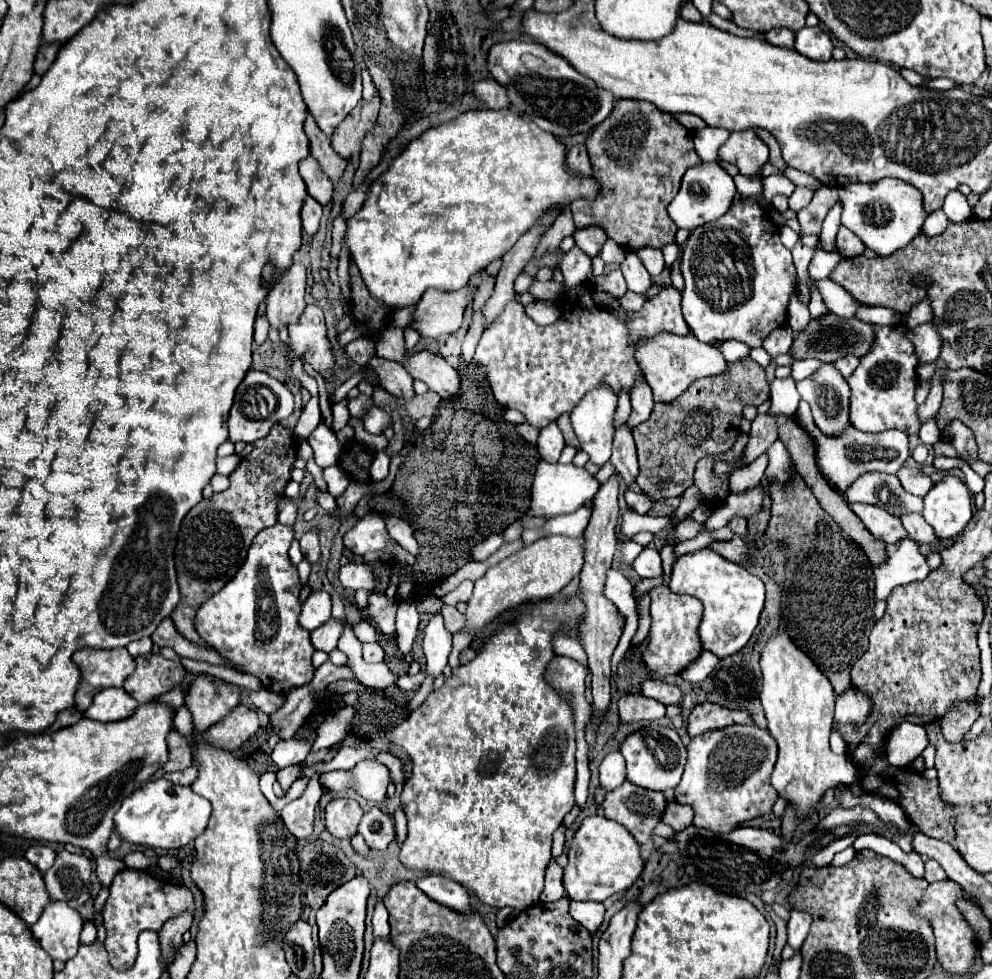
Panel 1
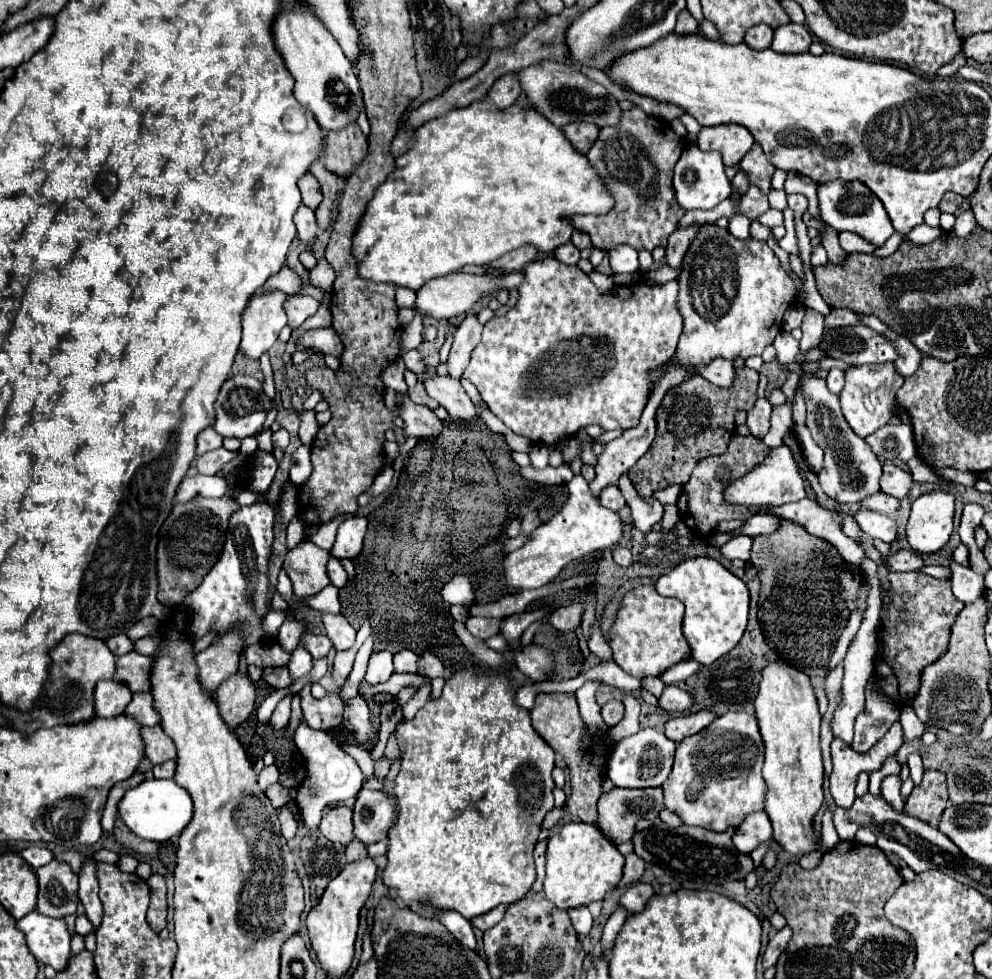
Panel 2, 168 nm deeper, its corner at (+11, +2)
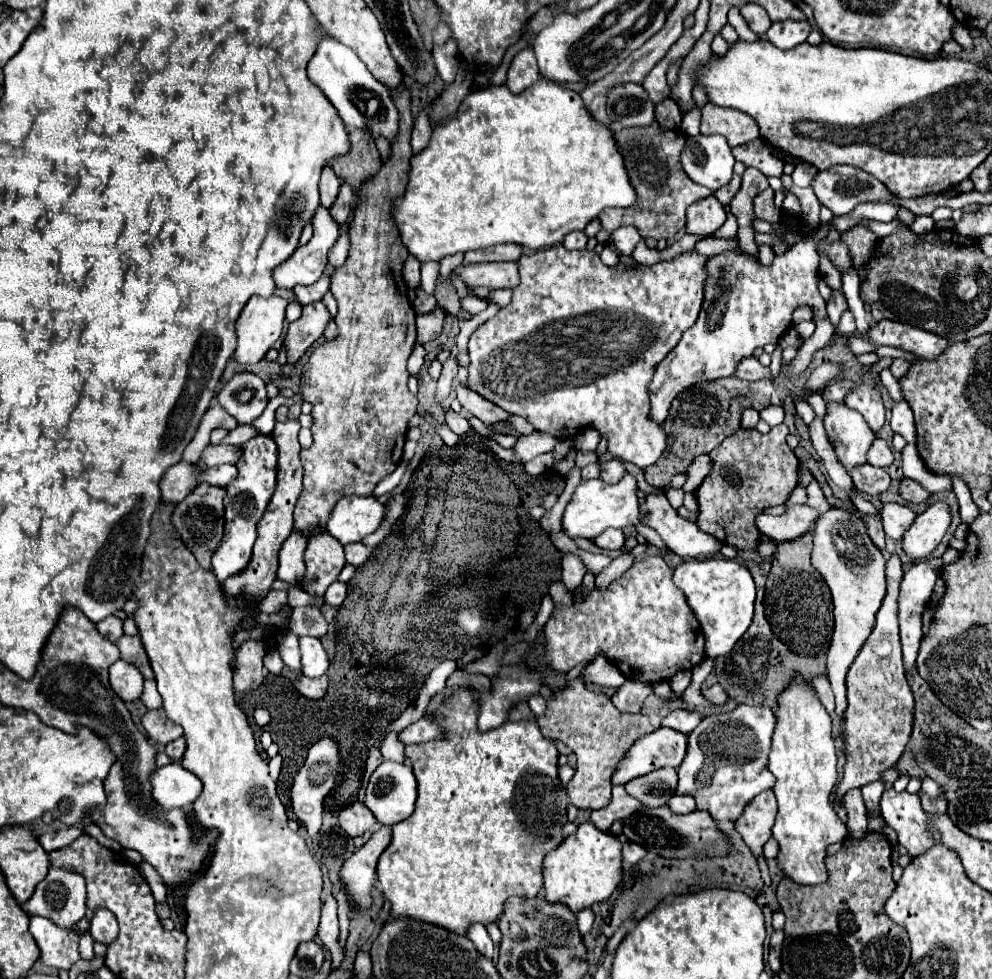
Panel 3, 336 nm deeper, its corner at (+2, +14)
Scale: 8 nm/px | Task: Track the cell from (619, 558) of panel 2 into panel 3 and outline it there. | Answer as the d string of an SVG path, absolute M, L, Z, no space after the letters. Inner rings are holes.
M607 528L607 532L599 534L595 540L591 540L595 546L603 550L619 550L625 544L625 534L619 528Z

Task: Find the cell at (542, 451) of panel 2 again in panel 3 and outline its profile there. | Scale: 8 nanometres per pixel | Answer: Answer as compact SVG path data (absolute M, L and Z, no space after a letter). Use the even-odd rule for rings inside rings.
M541 454L541 456L537 456L535 460L523 464L523 468L525 468L525 472L527 472L529 476L539 476L539 474L543 474L545 470L549 470L551 466L553 466L553 454Z

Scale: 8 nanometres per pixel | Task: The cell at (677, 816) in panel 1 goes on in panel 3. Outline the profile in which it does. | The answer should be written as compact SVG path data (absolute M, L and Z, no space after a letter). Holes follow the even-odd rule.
M671 796L671 800L667 804L677 814L687 814L687 812L693 812L695 810L693 796Z

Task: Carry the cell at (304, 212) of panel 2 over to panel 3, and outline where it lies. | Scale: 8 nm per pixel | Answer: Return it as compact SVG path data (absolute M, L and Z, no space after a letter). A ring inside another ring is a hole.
M319 206L315 216L313 216L313 238L305 246L299 246L287 262L283 262L279 268L275 268L275 284L277 284L277 288L293 288L297 284L313 284L313 282L317 282L319 276L323 274L325 266L327 266L327 252L331 250L331 246L335 244L337 238L339 238L339 226L329 216L329 210Z

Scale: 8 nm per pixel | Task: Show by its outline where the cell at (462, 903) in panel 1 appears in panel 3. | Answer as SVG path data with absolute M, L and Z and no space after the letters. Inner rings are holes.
M471 924L469 932L467 932L467 938L475 944L479 954L487 956L487 960L493 960L495 948L493 948L493 942L491 942L491 938L489 938L489 934L487 934L483 924Z

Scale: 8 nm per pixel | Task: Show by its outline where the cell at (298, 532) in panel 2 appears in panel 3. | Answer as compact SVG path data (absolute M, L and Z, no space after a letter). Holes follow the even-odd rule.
M295 530L283 542L283 548L279 552L279 570L277 570L277 578L281 582L291 586L301 586L303 572L305 572L305 560L303 560L305 544L307 544L307 538L303 538L303 534Z

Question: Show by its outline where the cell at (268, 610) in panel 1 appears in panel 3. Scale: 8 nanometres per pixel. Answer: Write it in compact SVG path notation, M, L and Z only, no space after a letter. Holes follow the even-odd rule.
M255 436L249 442L241 446L243 456L237 462L237 478L225 488L227 496L223 500L225 504L225 532L223 540L219 542L219 548L213 556L213 572L219 582L225 582L231 574L241 572L247 568L251 560L251 550L255 542L255 528L261 520L269 500L271 492L275 490L275 474L277 474L277 446L271 440L271 436Z

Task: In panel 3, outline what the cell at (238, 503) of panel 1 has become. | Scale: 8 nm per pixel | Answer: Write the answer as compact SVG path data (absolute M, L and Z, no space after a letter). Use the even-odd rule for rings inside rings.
M199 484L199 488L195 488L195 492L191 492L191 496L187 496L187 500L183 500L175 506L175 512L171 516L183 542L187 544L187 548L193 552L193 556L197 558L197 562L203 568L211 568L211 556L223 538L223 524L225 524L223 498L225 498L223 488L215 488L211 484Z

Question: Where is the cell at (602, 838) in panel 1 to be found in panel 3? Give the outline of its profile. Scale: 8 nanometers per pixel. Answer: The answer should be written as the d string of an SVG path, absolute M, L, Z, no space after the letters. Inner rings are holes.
M591 822L579 824L573 836L567 836L555 850L545 856L543 864L545 878L545 900L559 902L579 912L595 902L607 900L621 882L621 842L609 834L597 830Z

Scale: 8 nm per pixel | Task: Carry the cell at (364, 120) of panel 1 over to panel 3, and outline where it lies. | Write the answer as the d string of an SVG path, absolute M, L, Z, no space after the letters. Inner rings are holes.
M353 130L349 132L349 140L349 154L335 158L329 166L333 168L337 178L347 182L357 192L365 180L379 172L381 158L369 130Z

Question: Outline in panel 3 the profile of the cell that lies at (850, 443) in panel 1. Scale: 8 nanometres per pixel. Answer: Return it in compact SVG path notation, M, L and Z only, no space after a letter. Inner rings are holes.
M905 400L893 402L891 408L891 420L889 420L893 432L901 434L909 444L915 444L915 422L913 422L913 410Z

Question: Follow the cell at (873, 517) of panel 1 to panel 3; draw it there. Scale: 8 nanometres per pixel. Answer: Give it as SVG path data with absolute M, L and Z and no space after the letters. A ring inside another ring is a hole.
M885 504L881 510L881 520L883 520L883 528L885 534L891 536L893 540L901 540L903 534L909 530L909 526L915 522L915 512L907 506L901 504Z

